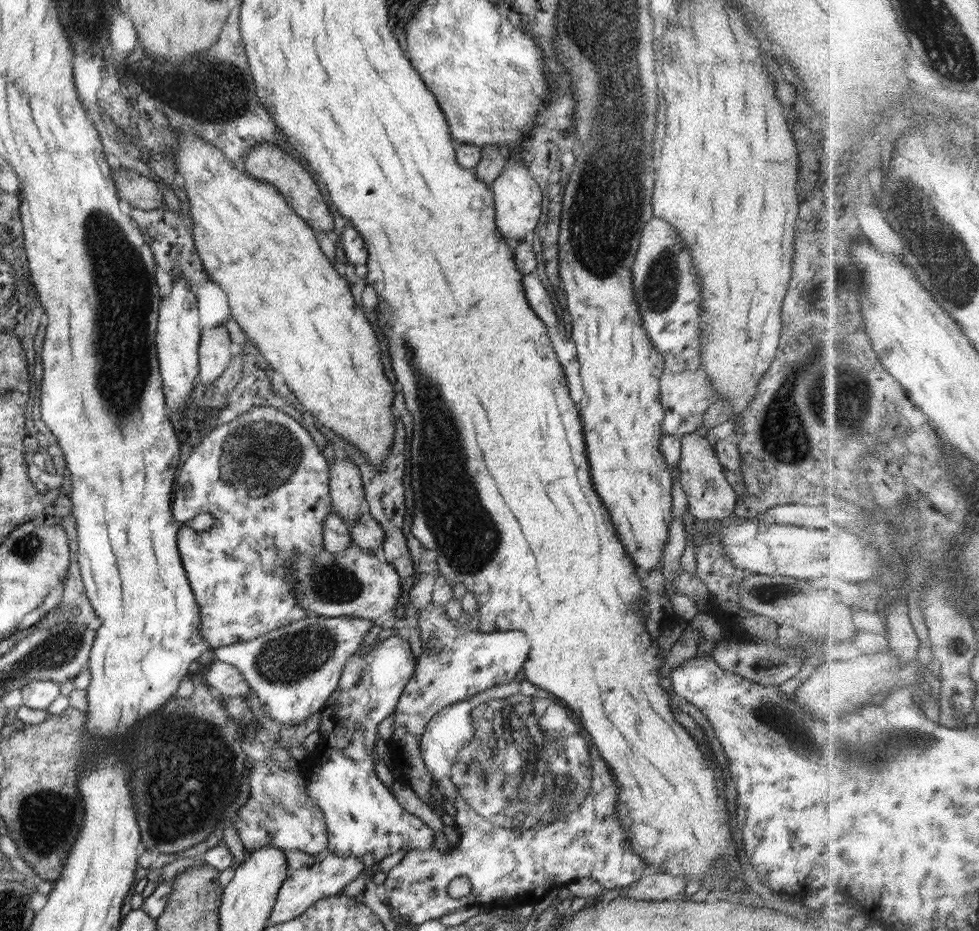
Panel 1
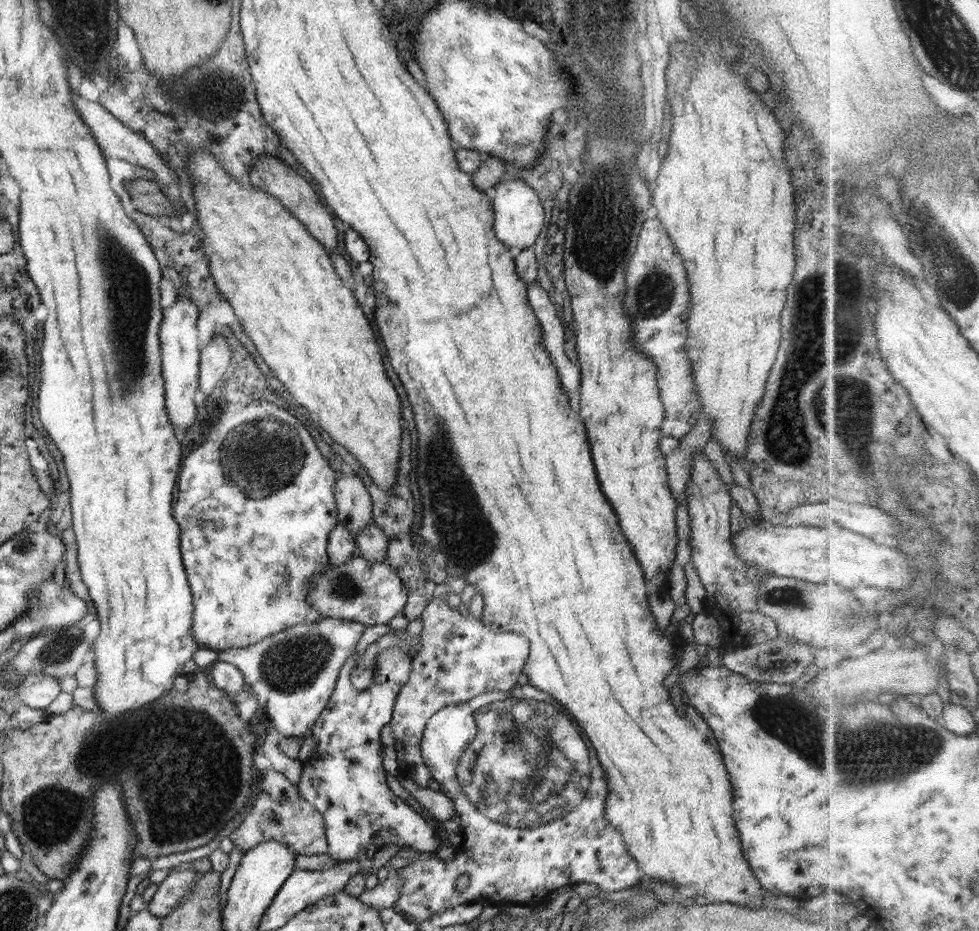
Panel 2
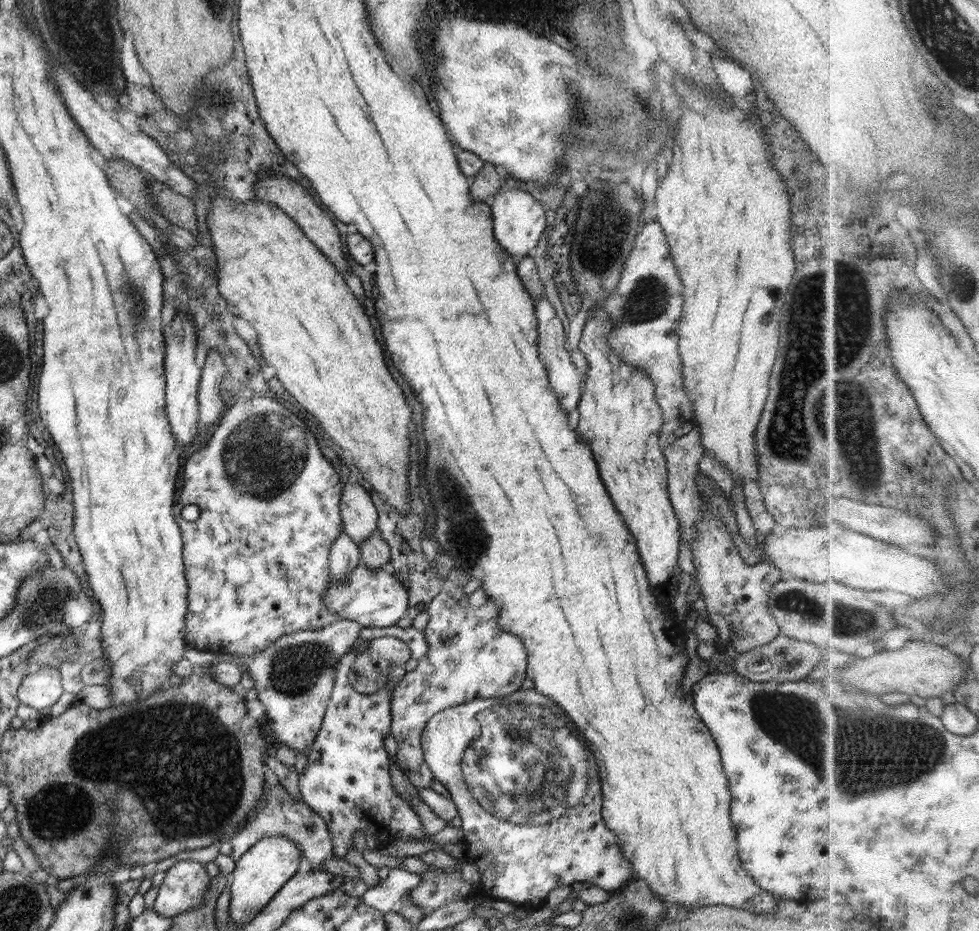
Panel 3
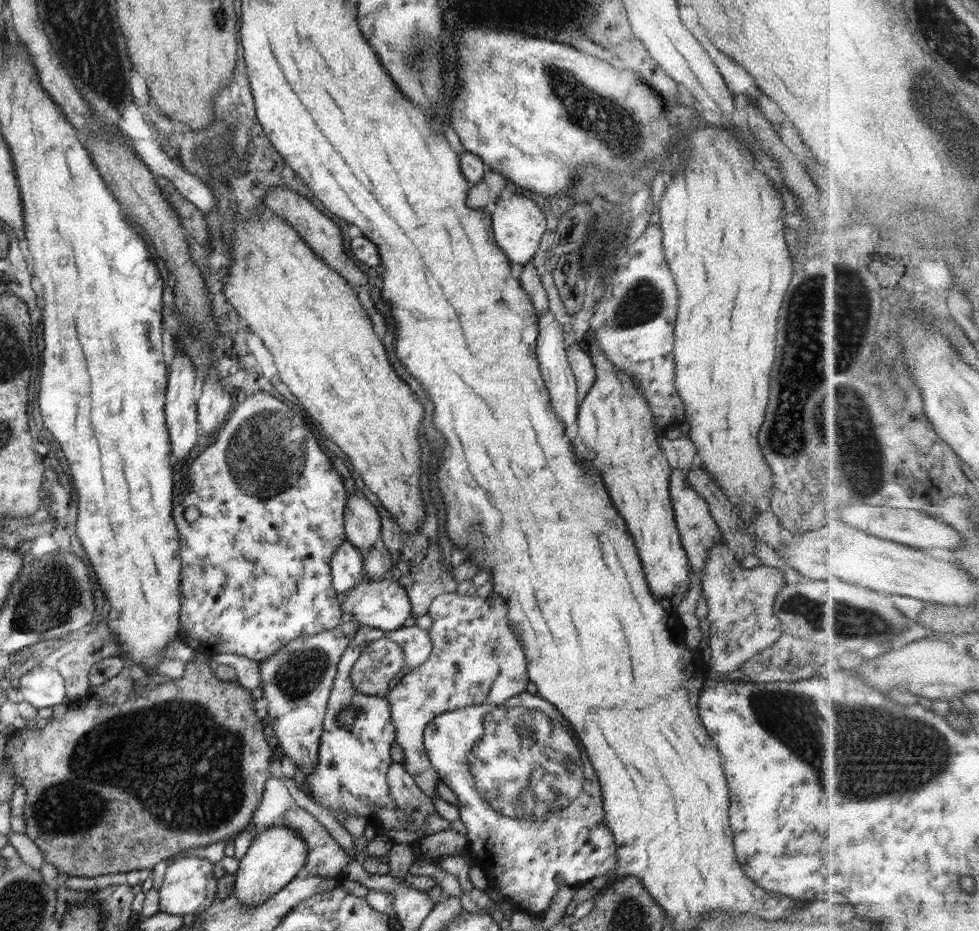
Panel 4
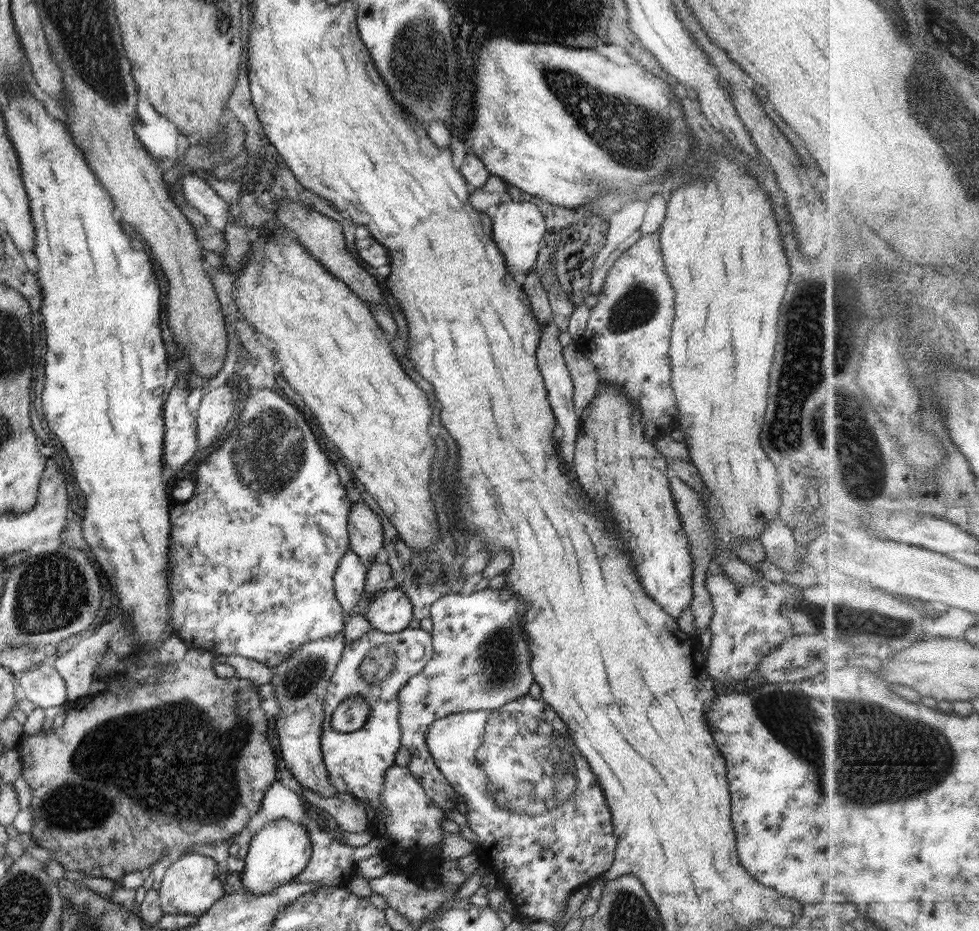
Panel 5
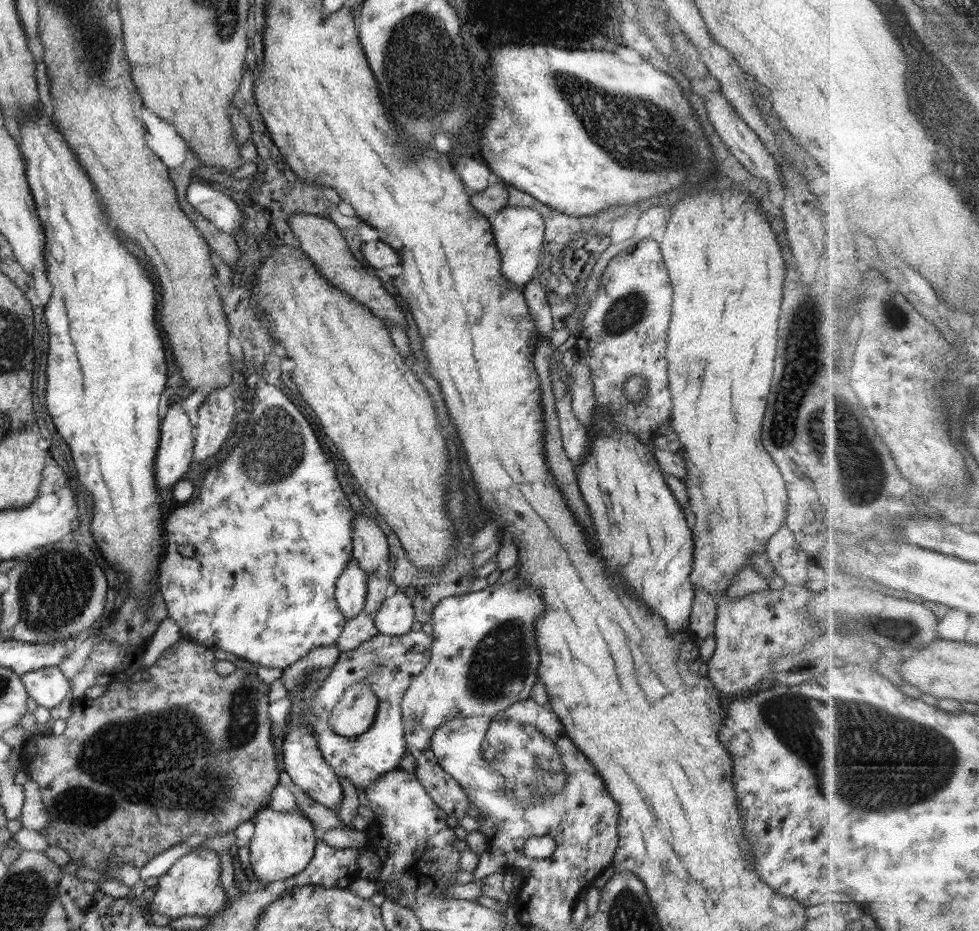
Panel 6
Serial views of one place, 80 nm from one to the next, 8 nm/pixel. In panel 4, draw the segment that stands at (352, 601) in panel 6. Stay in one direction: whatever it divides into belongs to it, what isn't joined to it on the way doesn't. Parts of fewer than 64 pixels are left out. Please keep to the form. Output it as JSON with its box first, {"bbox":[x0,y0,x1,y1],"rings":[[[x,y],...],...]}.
{"bbox":[330,541,364,597],"rings":[[[350,541],[342,543],[330,561],[332,586],[343,597],[364,579],[364,556]]]}

